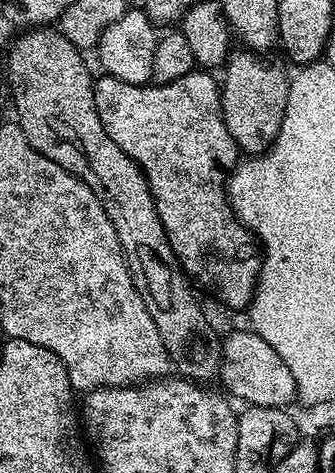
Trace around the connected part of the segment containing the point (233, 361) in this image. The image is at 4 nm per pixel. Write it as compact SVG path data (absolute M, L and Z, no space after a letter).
M251 328L236 330L229 338L223 339L218 378L224 381L223 389L233 399L241 398L244 404L262 408L288 408L291 402L297 401L296 381L294 376L290 376L290 368L286 368L282 356L278 356L278 352L274 352L274 348L270 348L270 344L266 344L266 340L262 340L262 336L258 336Z

